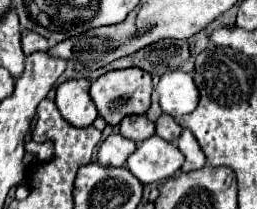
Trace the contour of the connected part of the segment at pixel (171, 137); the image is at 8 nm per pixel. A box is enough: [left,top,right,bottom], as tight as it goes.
[155,115,183,141]

